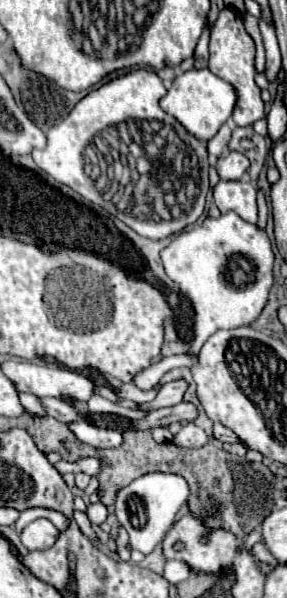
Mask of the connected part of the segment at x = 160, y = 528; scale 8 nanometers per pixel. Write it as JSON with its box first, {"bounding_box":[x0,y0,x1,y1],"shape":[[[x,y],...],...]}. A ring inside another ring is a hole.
{"bounding_box":[115,473,189,555],"shape":[[[145,473],[123,487],[115,499],[115,515],[119,523],[127,529],[131,537],[131,547],[141,551],[143,555],[151,553],[161,543],[167,529],[173,525],[175,515],[187,501],[187,497],[189,485],[177,473]]]}

